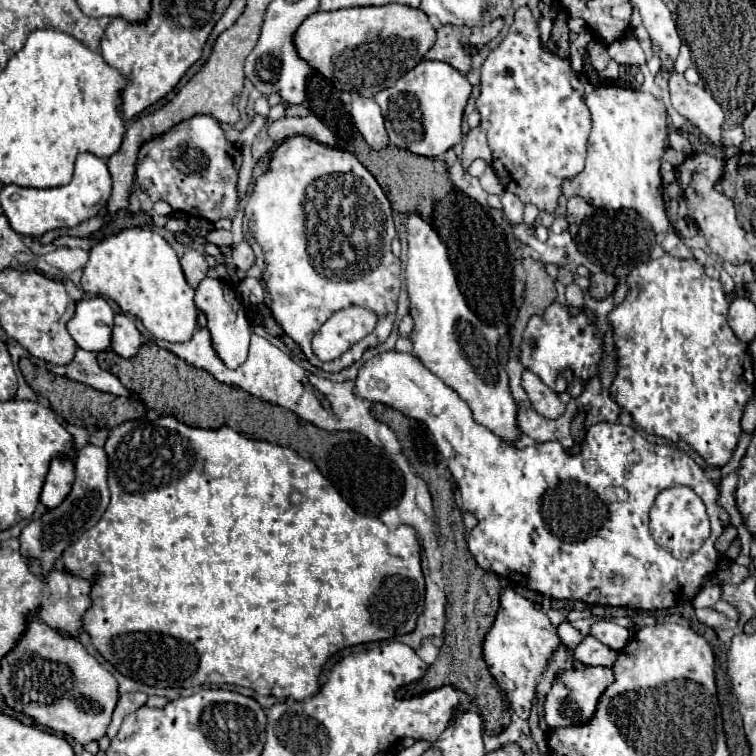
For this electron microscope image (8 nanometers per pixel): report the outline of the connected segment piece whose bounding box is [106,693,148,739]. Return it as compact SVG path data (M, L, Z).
M124 693L124 695L120 695L118 705L116 705L116 709L114 709L114 715L112 715L112 723L110 723L106 735L108 735L110 739L114 739L114 735L118 733L120 723L124 721L124 717L130 715L130 713L134 713L136 709L140 709L140 707L146 703L146 699L148 699L146 693Z

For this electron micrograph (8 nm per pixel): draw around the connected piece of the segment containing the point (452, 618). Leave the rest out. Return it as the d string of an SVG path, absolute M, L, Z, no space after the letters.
M374 403L372 405L372 415L386 423L398 437L398 441L402 443L402 451L408 457L408 461L418 467L419 479L424 479L430 493L432 493L432 501L434 501L434 516L429 518L434 523L434 531L438 537L438 549L434 553L434 559L440 562L440 569L430 572L430 585L438 585L444 587L445 592L445 576L442 572L442 563L446 563L446 631L444 631L444 645L440 647L438 659L434 661L434 665L430 665L430 669L426 671L426 675L416 681L412 685L412 689L422 695L428 691L434 691L436 687L444 687L444 685L452 685L460 691L464 691L480 709L482 713L482 721L484 721L484 731L488 735L496 735L498 727L504 725L504 717L508 713L508 701L506 695L500 691L500 687L496 685L494 677L488 671L488 665L484 661L482 655L482 645L484 645L484 637L490 631L494 619L496 619L496 611L500 607L500 581L496 573L486 573L484 569L480 569L476 565L476 561L472 559L468 545L466 545L466 531L464 531L464 523L462 523L462 515L460 509L454 503L454 491L452 485L448 481L448 469L442 461L442 457L436 453L434 441L428 437L428 431L424 429L422 423L416 423L408 417L404 417L400 411L382 405L382 403Z

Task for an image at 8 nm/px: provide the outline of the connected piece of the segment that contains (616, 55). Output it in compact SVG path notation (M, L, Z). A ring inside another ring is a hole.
M626 37L626 39L618 39L616 43L608 45L610 47L610 57L616 61L616 63L622 63L622 65L632 65L632 67L642 67L646 63L646 57L644 57L644 51L640 49L640 43L638 39L634 37Z

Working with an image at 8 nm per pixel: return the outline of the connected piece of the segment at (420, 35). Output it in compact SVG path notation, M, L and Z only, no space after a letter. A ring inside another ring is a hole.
M406 5L354 7L328 13L312 13L296 29L294 43L298 55L334 85L342 85L350 93L374 97L378 91L392 87L404 73L418 63L434 45L436 29L420 9Z

